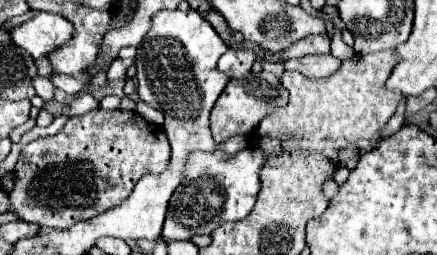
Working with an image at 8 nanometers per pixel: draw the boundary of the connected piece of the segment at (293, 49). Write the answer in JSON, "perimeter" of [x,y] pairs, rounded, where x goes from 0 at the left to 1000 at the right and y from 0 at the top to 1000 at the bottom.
{"perimeter":[[[712,137],[712,145],[684,153],[680,169],[670,169],[666,184],[657,184],[643,208],[625,208],[625,200],[606,192],[611,224],[597,224],[597,231],[634,247],[634,239],[657,239],[657,231],[698,224],[698,216],[744,216],[744,208],[753,208],[753,169],[757,169],[757,153],[748,137]]]}

